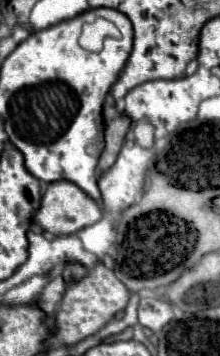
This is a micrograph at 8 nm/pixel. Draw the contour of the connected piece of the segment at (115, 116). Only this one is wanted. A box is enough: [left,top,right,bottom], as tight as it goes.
[97,101,131,171]

